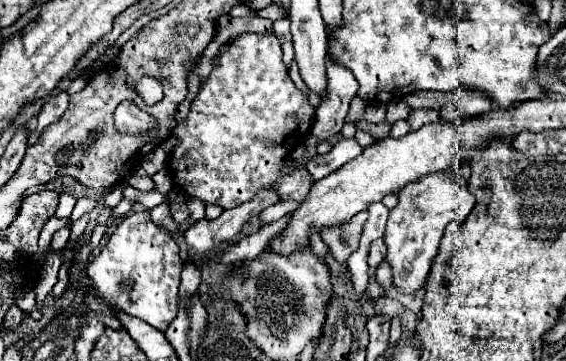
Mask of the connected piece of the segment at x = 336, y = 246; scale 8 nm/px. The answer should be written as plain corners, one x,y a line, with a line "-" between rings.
361,211
355,215
351,221
343,223
341,227
331,227
323,231
321,239
329,247
331,255
335,257
337,263
345,263
353,251
359,247
359,235
363,229
363,223
367,219
367,211

